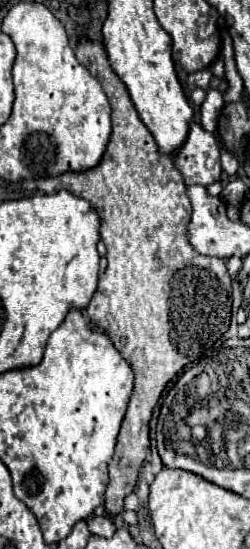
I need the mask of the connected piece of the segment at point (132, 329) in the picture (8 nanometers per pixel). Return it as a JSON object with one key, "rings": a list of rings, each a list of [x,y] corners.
{"rings":[[[82,41],[76,47],[78,61],[96,75],[100,81],[110,107],[112,107],[112,135],[108,141],[108,147],[104,151],[102,161],[86,171],[68,171],[56,177],[46,177],[38,181],[36,191],[60,191],[66,187],[68,191],[74,191],[74,195],[82,195],[84,199],[90,199],[94,203],[96,211],[102,215],[102,227],[100,237],[106,243],[108,249],[108,267],[100,275],[98,289],[86,307],[86,315],[90,321],[94,321],[98,327],[102,327],[116,349],[122,353],[122,357],[132,365],[134,369],[134,393],[128,403],[126,417],[122,421],[122,429],[118,435],[114,457],[108,465],[110,481],[106,489],[106,509],[108,513],[118,515],[122,511],[122,501],[126,495],[130,495],[136,487],[138,469],[142,467],[146,455],[150,453],[150,417],[152,409],[156,407],[164,387],[168,381],[184,369],[188,363],[196,361],[202,353],[202,349],[212,347],[230,325],[230,309],[232,309],[232,297],[230,297],[230,275],[226,271],[226,263],[220,257],[204,257],[198,255],[188,239],[186,239],[186,223],[190,221],[190,199],[186,195],[186,185],[180,175],[180,171],[174,167],[174,161],[170,157],[164,157],[158,153],[158,147],[154,143],[154,137],[146,129],[146,125],[140,121],[132,99],[128,95],[126,85],[120,81],[120,77],[112,71],[108,63],[108,53],[102,43],[98,41]]]}

